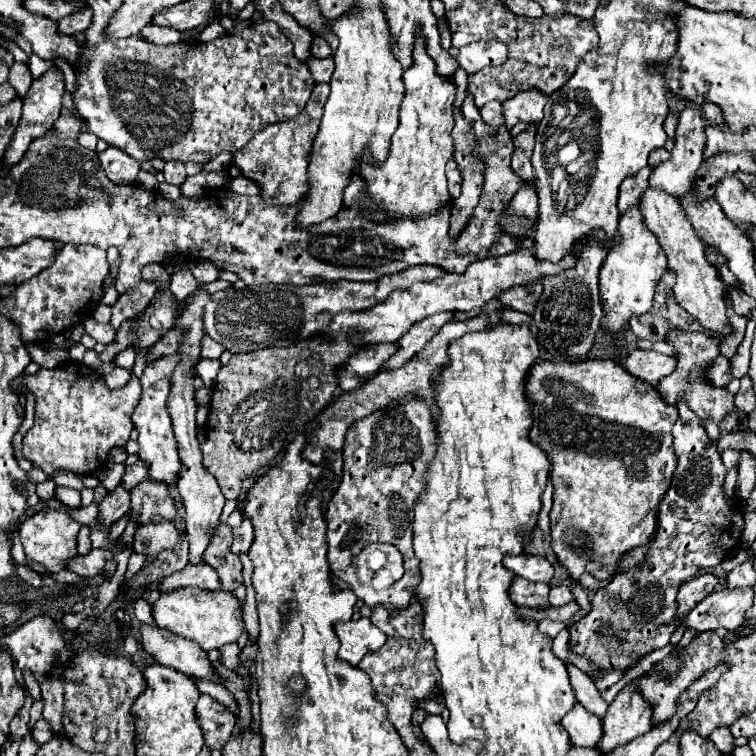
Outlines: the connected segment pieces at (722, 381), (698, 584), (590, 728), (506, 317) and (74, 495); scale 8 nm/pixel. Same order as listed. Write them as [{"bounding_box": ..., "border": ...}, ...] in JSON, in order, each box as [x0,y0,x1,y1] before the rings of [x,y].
[{"bounding_box":[704,356,732,386],"border":[[[718,356],[718,360],[714,360],[710,364],[710,368],[706,368],[704,376],[706,376],[708,382],[714,382],[714,386],[726,386],[728,380],[732,378],[730,376],[730,362],[728,362],[728,358]]]},{"bounding_box":[676,572,718,620],"border":[[[704,572],[700,576],[696,576],[694,580],[682,584],[682,588],[678,590],[678,612],[676,612],[676,620],[680,620],[682,616],[686,616],[694,604],[702,602],[718,584],[718,578],[712,572]]]},{"bounding_box":[562,704,602,748],"border":[[[576,704],[562,718],[562,726],[568,732],[572,746],[592,748],[602,738],[602,722],[600,722],[600,718],[590,714],[582,704]]]},{"bounding_box":[502,306,532,324],"border":[[[504,306],[504,313],[502,315],[502,319],[504,322],[508,322],[511,324],[530,323],[532,320],[529,315],[518,311],[514,311],[505,306]]]},{"bounding_box":[55,486,82,508],"border":[[[56,486],[55,496],[64,504],[70,507],[79,508],[82,505],[81,493],[78,490],[64,486]]]}]

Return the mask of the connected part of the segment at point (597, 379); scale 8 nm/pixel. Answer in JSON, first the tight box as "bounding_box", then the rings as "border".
{"bounding_box":[526,360,678,582],"border":[[[614,360],[540,362],[532,366],[526,378],[526,394],[534,400],[530,440],[552,458],[552,552],[572,580],[580,580],[588,572],[598,580],[610,582],[620,568],[622,556],[648,544],[656,532],[658,506],[676,468],[670,434],[678,418],[676,406],[668,404],[654,386],[634,378]]]}

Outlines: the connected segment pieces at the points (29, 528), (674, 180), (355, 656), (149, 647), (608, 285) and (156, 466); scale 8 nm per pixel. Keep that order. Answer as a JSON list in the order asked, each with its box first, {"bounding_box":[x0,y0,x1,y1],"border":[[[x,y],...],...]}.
[{"bounding_box":[20,510,80,572],"border":[[[40,510],[34,516],[30,516],[20,528],[20,538],[22,538],[22,544],[24,544],[24,552],[32,560],[46,566],[50,572],[64,570],[66,560],[76,556],[76,538],[80,527],[80,524],[72,520],[64,510]]]},{"bounding_box":[648,106,706,198],"border":[[[690,106],[686,108],[680,118],[678,118],[678,128],[676,128],[676,144],[674,144],[674,150],[672,150],[672,156],[658,164],[652,174],[648,176],[648,186],[650,188],[656,188],[656,190],[662,190],[674,198],[678,196],[684,196],[686,192],[690,192],[692,184],[694,184],[694,174],[696,170],[700,168],[702,164],[702,150],[704,150],[704,142],[706,142],[706,134],[704,134],[704,128],[706,128],[706,120],[702,120],[702,114],[700,114],[700,108],[698,106]]]},{"bounding_box":[334,618,386,666],"border":[[[368,618],[336,622],[334,632],[340,640],[338,660],[344,660],[352,666],[358,666],[366,652],[382,648],[382,644],[386,642],[386,636],[382,636],[382,632],[378,632],[378,628],[374,628],[374,624]]]},{"bounding_box":[140,624,220,682],"border":[[[140,624],[140,634],[142,634],[140,640],[142,648],[150,656],[154,656],[158,664],[172,666],[174,670],[188,676],[220,682],[220,678],[214,674],[214,668],[210,666],[206,652],[196,642],[182,638],[166,628],[148,624]]]},{"bounding_box":[600,204,668,336],"border":[[[638,204],[620,214],[618,238],[620,240],[610,248],[600,268],[600,298],[606,312],[606,316],[602,318],[602,328],[612,336],[620,332],[624,324],[628,324],[630,316],[648,312],[648,308],[652,306],[654,288],[660,276],[668,270],[666,252],[658,244],[656,236],[646,228]]]},{"bounding_box":[132,356,182,486],"border":[[[164,356],[144,368],[140,376],[142,398],[132,414],[134,428],[138,430],[138,458],[148,464],[148,476],[156,482],[164,482],[166,486],[174,486],[178,482],[178,474],[182,466],[182,462],[178,460],[174,432],[170,428],[170,414],[166,412],[166,396],[170,394],[170,372],[174,370],[174,364],[176,364],[176,356]]]}]

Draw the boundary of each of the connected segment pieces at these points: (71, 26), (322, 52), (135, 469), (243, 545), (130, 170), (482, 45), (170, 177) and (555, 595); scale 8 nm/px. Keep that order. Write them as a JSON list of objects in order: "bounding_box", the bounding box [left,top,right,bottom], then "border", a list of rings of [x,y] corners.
[{"bounding_box":[58,8,92,36],"border":[[[90,8],[78,10],[78,12],[74,12],[74,14],[58,20],[58,32],[60,32],[60,34],[66,34],[66,36],[74,36],[74,34],[78,34],[78,32],[86,32],[90,20],[92,20]]]},{"bounding_box":[312,38,330,58],"border":[[[314,38],[312,56],[314,58],[328,58],[330,56],[330,46],[328,46],[328,42],[324,38]]]},{"bounding_box":[122,462,148,490],"border":[[[136,462],[136,464],[132,464],[132,466],[126,466],[126,472],[124,472],[124,476],[122,476],[122,488],[132,490],[132,488],[134,488],[136,484],[140,484],[144,478],[148,478],[148,476],[146,476],[146,464]]]},{"bounding_box":[232,516,254,554],"border":[[[244,516],[242,524],[232,528],[232,534],[234,534],[232,552],[234,552],[234,554],[248,554],[248,548],[250,548],[252,542],[254,542],[254,526],[252,526],[250,518]]]},{"bounding_box":[98,146,140,184],"border":[[[110,146],[108,150],[98,154],[98,160],[100,160],[102,170],[114,184],[134,184],[136,182],[140,164],[130,160],[130,156],[126,156],[124,152],[118,152],[118,148]]]},{"bounding_box":[450,42,506,76],"border":[[[474,42],[464,48],[452,48],[450,52],[468,76],[482,70],[484,66],[506,62],[506,46],[502,42]]]},{"bounding_box":[164,160,186,186],"border":[[[176,160],[166,162],[166,166],[164,166],[164,178],[166,178],[166,182],[168,182],[168,184],[182,186],[182,184],[184,184],[184,180],[186,180],[184,164],[182,164],[182,162],[176,162]]]},{"bounding_box":[550,586,574,606],"border":[[[556,586],[550,590],[550,606],[564,606],[574,602],[574,594],[568,586]]]}]

